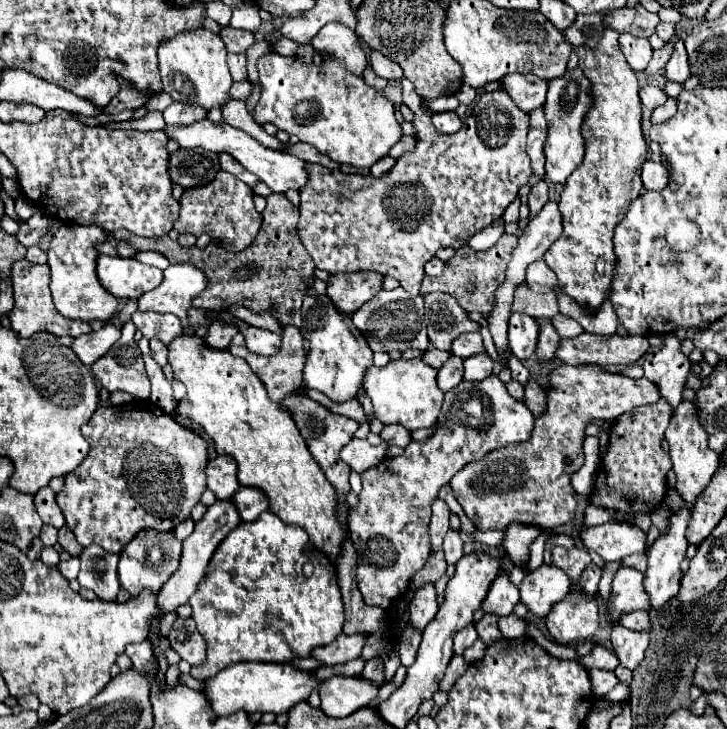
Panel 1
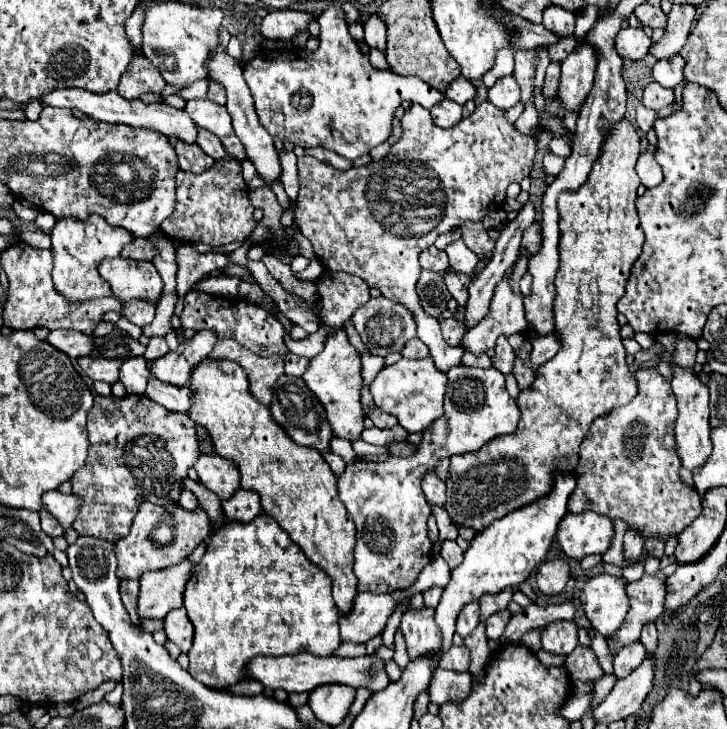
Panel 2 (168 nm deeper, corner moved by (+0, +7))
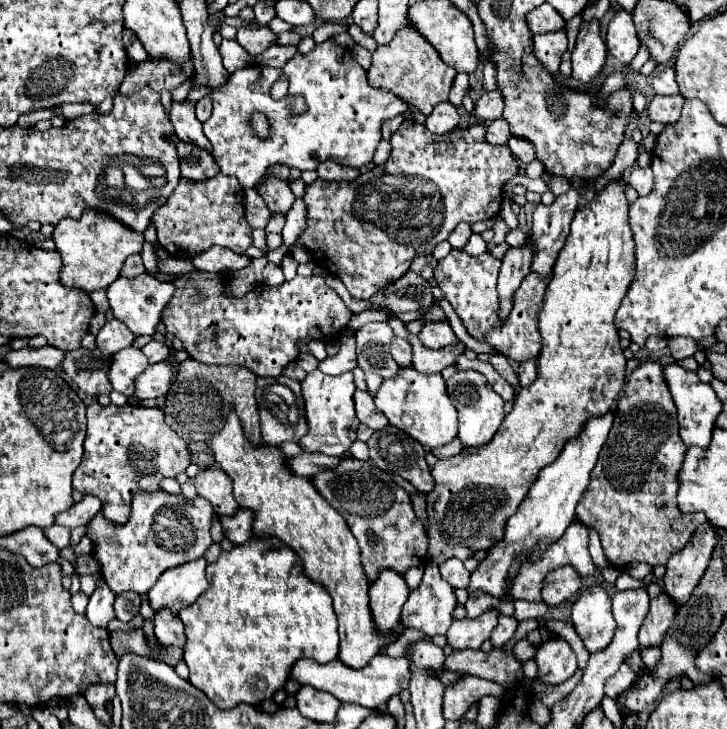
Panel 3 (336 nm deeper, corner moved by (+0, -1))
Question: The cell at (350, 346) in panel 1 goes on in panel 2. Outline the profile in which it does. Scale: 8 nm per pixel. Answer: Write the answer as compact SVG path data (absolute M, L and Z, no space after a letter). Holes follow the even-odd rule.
M345 326L329 332L323 352L319 352L319 356L309 360L309 366L305 370L305 384L323 402L329 424L331 424L335 436L339 436L339 438L345 438L345 440L361 438L361 432L363 432L363 410L361 410L361 402L359 402L361 382L363 382L361 380L361 354L349 342Z

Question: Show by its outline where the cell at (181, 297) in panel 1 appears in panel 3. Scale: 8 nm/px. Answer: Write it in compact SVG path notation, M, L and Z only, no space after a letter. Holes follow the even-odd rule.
M111 318L97 334L95 344L103 354L113 354L119 352L127 346L131 346L135 340L135 336L129 332L129 328L125 324L121 324L119 320Z

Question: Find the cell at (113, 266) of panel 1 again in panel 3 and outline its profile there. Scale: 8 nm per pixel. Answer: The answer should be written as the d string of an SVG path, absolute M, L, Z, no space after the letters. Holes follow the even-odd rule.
M147 272L137 276L137 278L117 278L109 290L107 290L107 298L111 304L111 312L113 318L121 320L123 324L127 324L127 328L131 330L131 334L139 336L153 336L157 332L157 324L159 324L159 314L165 308L163 304L169 302L169 298L173 296L173 286L163 282L163 280L155 280L153 276L149 276Z

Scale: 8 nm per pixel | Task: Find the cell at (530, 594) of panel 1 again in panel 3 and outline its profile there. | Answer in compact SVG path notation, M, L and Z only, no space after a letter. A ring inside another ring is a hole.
M561 566L553 572L549 572L547 578L543 580L541 598L549 606L561 604L561 602L569 600L571 596L575 596L577 590L581 588L581 584L583 584L583 580L581 580L579 572L575 572L575 568Z

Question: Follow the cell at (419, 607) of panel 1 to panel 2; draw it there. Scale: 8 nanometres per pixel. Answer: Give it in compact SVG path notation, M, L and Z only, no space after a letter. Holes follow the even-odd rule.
M423 606L419 610L407 610L401 618L401 632L411 660L425 654L437 654L441 648L441 632L433 620L433 608Z

